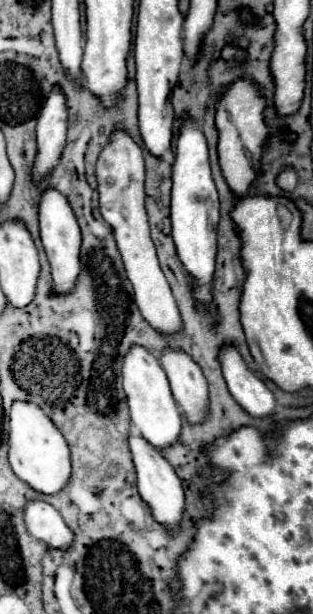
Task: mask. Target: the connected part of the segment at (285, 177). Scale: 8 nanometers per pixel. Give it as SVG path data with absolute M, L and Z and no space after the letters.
M293 167L281 169L281 173L277 173L277 177L275 177L275 183L277 183L279 189L283 189L287 193L293 191L295 185L297 185L297 173L295 173L295 169Z

